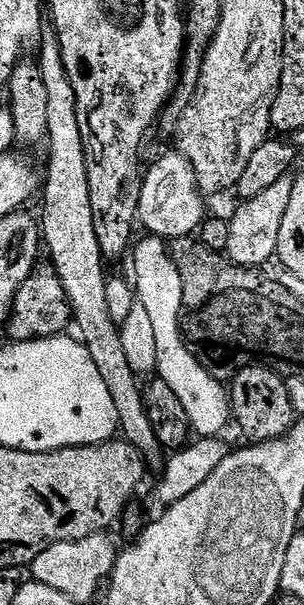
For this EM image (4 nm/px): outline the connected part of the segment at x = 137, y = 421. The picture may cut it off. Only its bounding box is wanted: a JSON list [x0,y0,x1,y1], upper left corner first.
[37,35,165,471]

